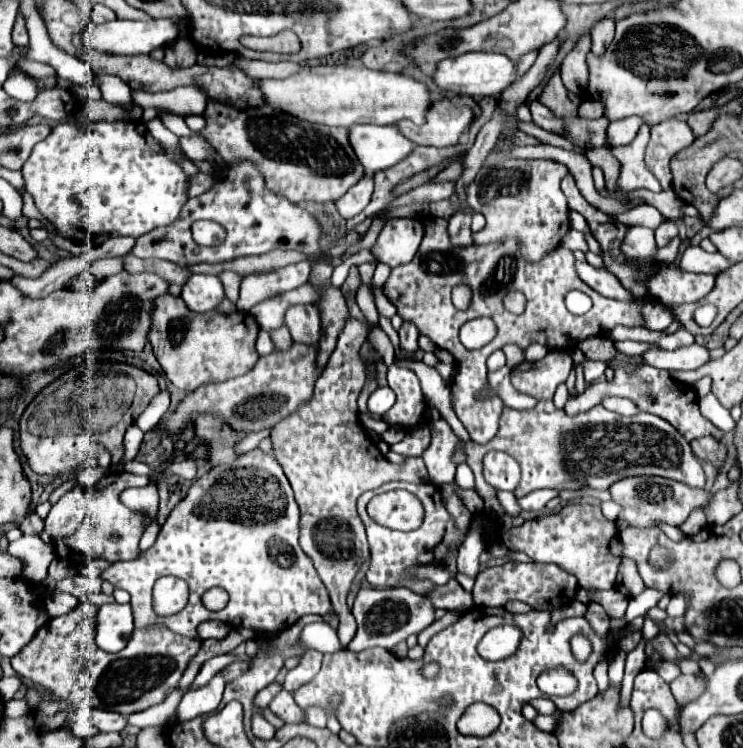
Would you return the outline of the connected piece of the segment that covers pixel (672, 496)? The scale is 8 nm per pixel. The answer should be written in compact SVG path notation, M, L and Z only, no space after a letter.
M626 477L622 481L616 481L610 487L610 493L616 503L624 507L618 519L626 519L632 527L656 527L656 521L664 521L668 525L682 525L690 511L696 507L704 507L710 495L702 489L694 489L686 483L664 479L664 477Z

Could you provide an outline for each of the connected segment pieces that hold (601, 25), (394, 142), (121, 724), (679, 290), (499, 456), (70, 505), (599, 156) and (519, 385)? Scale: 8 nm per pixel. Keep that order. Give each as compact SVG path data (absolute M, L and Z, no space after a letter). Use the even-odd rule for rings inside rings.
M604 17L592 25L592 51L594 53L604 53L610 41L614 39L614 19Z
M352 125L348 129L348 139L366 173L388 169L414 149L414 143L402 137L396 125Z
M96 709L94 711L94 721L98 731L124 731L126 727L126 717L120 715L120 713L108 713L108 711L100 711Z
M664 265L660 267L658 275L646 281L646 289L652 297L658 297L664 305L684 305L684 303L696 303L702 297L706 297L714 289L716 275L712 273L682 273L676 265Z
M490 451L484 457L484 463L500 463L500 489L512 491L514 487L518 487L520 469L512 457L508 457L506 453L500 453L500 451Z
M76 485L52 507L52 511L44 521L46 523L42 533L44 541L54 543L58 537L66 537L76 531L76 527L82 523L86 515L84 495L86 495L86 489L82 485Z
M600 147L600 149L588 149L586 151L586 157L590 159L592 165L596 167L602 167L604 171L604 177L606 177L606 191L610 195L618 195L618 187L616 187L616 181L618 181L618 173L620 173L620 165L616 161L616 157L612 155L612 151L608 147Z
M550 351L534 363L520 363L512 369L512 383L518 391L536 399L552 399L556 387L568 379L572 371L572 355L568 351Z

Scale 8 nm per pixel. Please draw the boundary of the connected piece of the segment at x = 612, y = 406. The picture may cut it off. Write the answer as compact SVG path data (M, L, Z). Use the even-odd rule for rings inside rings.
M606 397L606 399L602 401L602 405L604 405L606 409L610 409L610 411L618 413L618 415L628 415L628 417L632 417L632 415L638 415L638 413L640 413L640 409L636 407L636 403L632 403L630 399Z

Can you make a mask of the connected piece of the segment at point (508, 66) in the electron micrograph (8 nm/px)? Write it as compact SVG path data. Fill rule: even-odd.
M464 53L454 59L444 59L436 65L434 83L446 91L456 95L470 95L470 97L486 97L486 95L500 95L508 85L516 79L516 63L512 63L502 53Z

